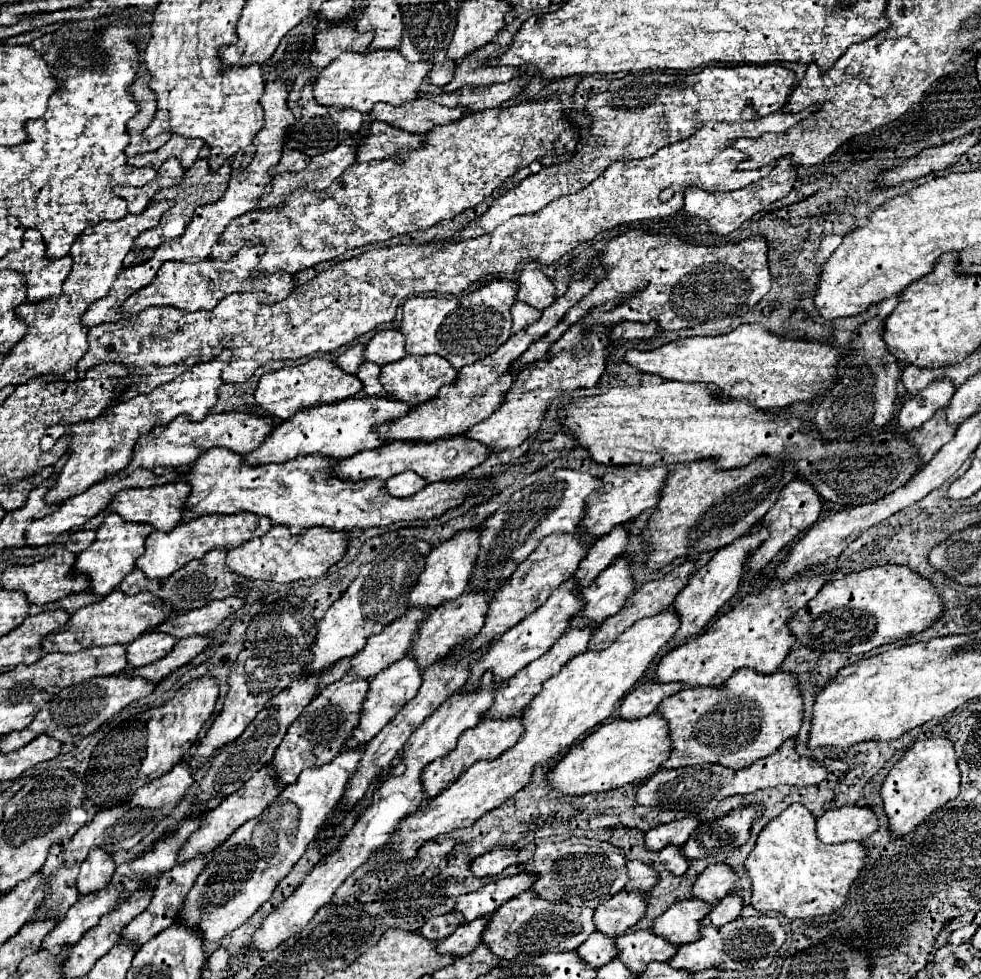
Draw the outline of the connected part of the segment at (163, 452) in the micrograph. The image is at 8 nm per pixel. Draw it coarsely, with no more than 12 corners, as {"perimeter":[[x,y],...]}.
{"perimeter":[[268,415],[176,417],[144,435],[130,465],[190,467],[212,447],[250,453]]}

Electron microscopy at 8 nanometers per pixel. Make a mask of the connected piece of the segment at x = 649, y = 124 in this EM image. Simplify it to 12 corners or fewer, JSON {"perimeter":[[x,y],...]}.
{"perimeter":[[780,65],[636,73],[588,99],[586,143],[456,231],[490,233],[708,121],[786,105]]}

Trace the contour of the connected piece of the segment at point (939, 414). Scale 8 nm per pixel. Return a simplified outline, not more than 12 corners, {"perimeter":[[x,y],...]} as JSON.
{"perimeter":[[936,411],[908,439],[920,447],[928,463],[958,427],[946,423],[946,411]]}

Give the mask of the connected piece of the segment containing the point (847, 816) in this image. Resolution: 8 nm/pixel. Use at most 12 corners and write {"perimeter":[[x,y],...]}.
{"perimeter":[[846,805],[816,821],[822,843],[862,841],[878,829],[870,807]]}

